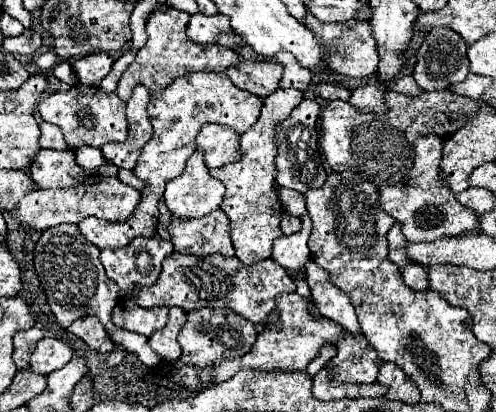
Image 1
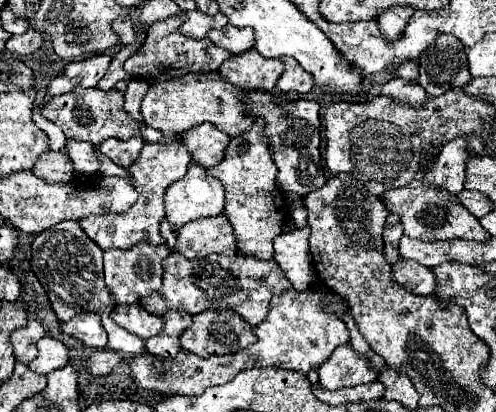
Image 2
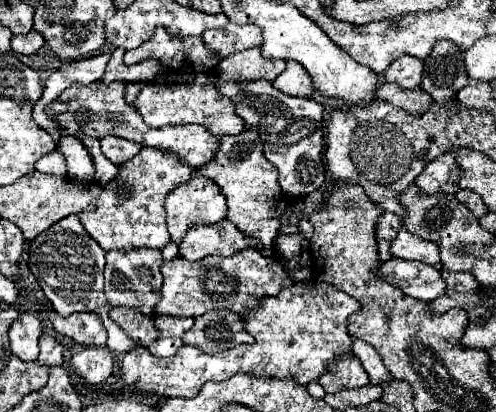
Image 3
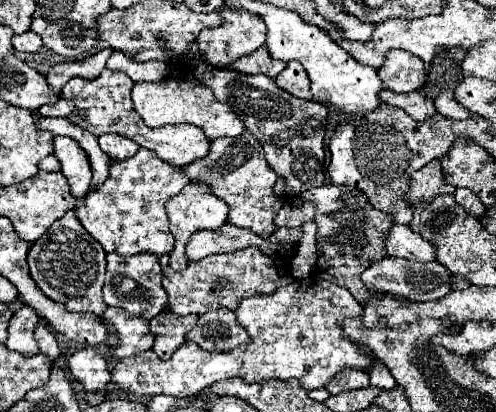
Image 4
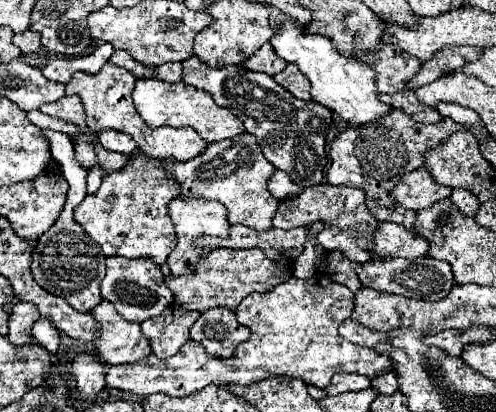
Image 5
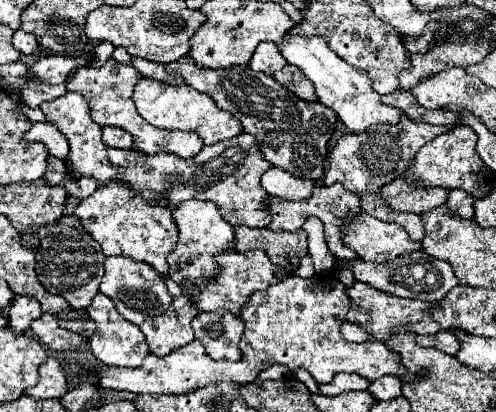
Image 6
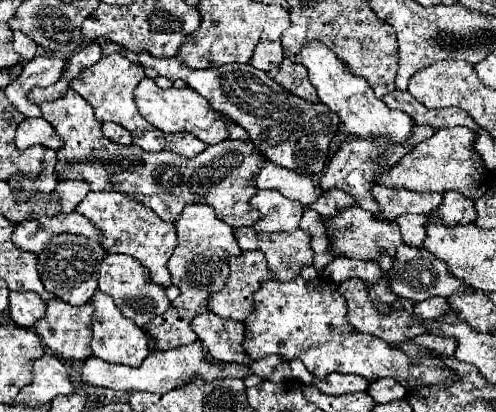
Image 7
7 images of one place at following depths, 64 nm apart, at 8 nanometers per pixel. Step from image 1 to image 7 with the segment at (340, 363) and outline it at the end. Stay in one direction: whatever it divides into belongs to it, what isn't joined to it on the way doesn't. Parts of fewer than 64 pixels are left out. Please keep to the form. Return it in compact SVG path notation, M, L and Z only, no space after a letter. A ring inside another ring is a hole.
M330 374L324 380L314 380L314 386L330 396L338 396L338 394L350 394L350 392L360 392L368 388L368 380L364 380L362 376L356 374Z

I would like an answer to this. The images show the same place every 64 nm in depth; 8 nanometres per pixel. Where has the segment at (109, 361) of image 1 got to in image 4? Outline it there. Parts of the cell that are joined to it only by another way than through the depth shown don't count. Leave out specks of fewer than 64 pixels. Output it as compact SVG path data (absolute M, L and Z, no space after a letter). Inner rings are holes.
M100 348L74 352L68 360L68 366L86 390L98 390L110 382L110 362L108 356L100 352Z

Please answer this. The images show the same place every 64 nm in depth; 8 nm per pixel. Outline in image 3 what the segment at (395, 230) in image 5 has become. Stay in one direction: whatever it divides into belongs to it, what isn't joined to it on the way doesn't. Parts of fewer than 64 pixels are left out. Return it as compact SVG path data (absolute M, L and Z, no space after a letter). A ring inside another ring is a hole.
M406 228L398 232L390 250L396 258L404 258L404 260L418 260L430 266L436 266L440 262L440 246L436 242L418 240L418 236L408 234Z

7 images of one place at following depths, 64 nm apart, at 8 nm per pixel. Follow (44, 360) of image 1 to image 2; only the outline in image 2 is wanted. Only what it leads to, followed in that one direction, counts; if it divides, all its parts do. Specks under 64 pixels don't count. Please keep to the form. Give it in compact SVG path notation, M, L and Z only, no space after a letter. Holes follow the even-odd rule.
M52 336L40 338L36 346L38 346L38 356L28 364L28 368L38 374L48 374L56 368L64 368L70 362L68 348Z

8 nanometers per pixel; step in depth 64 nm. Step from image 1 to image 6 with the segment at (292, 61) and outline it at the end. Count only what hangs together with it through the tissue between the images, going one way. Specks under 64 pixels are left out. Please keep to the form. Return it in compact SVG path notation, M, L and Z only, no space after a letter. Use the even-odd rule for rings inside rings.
M286 64L280 72L274 74L274 78L276 78L284 88L288 88L290 92L294 92L298 98L302 98L302 100L306 100L306 102L314 102L314 100L316 100L312 82L300 72L300 68Z

